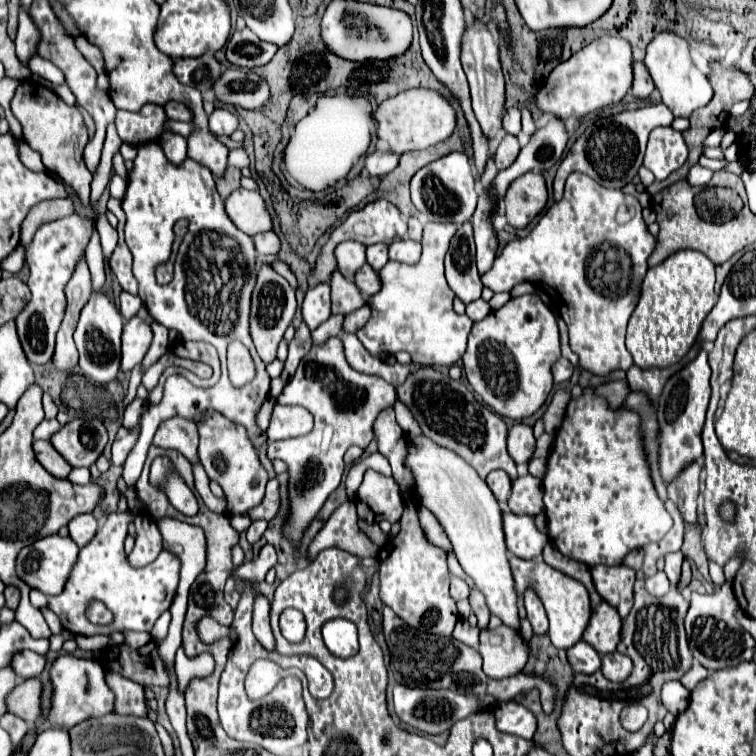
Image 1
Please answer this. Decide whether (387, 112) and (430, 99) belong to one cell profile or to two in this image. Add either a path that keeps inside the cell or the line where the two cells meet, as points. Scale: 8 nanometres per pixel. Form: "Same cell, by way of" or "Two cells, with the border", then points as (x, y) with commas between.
Same cell, by way of (410, 116)

